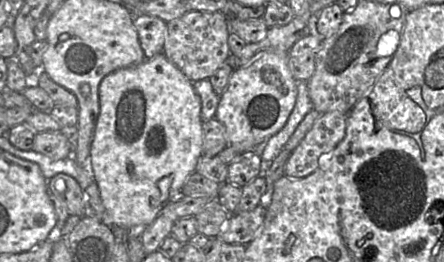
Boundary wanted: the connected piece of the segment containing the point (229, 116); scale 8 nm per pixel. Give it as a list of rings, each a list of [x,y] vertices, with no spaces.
[[[260,53],[249,63],[236,67],[227,88],[222,93],[215,118],[226,128],[228,145],[239,152],[257,152],[254,149],[265,142],[286,124],[296,103],[298,82],[293,77],[288,63],[288,53]]]

